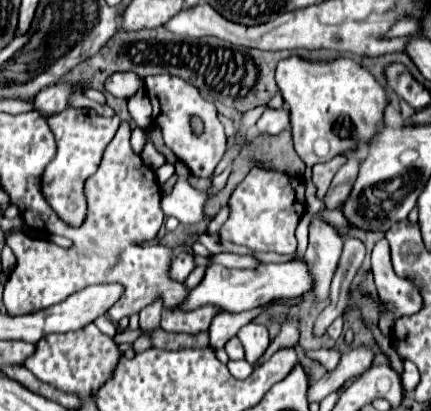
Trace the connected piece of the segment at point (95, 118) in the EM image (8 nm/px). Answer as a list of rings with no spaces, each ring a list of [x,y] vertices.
[[[70,108],[56,116],[50,116],[50,128],[56,136],[58,154],[48,164],[44,176],[42,176],[42,190],[48,198],[50,206],[72,226],[80,226],[86,216],[86,202],[82,186],[90,174],[100,164],[100,158],[108,146],[108,142],[114,136],[114,120],[98,116],[92,108]]]

